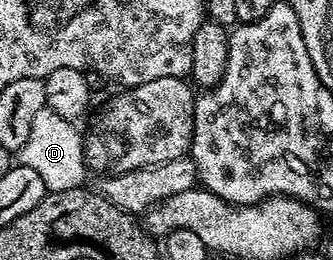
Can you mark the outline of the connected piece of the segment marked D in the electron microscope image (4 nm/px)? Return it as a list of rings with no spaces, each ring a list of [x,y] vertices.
[[[47,106],[42,107],[32,119],[28,141],[17,152],[16,157],[21,166],[39,174],[47,192],[67,192],[68,189],[79,187],[85,182],[83,179],[88,168],[85,162],[84,135],[77,127],[73,120],[60,117]]]

